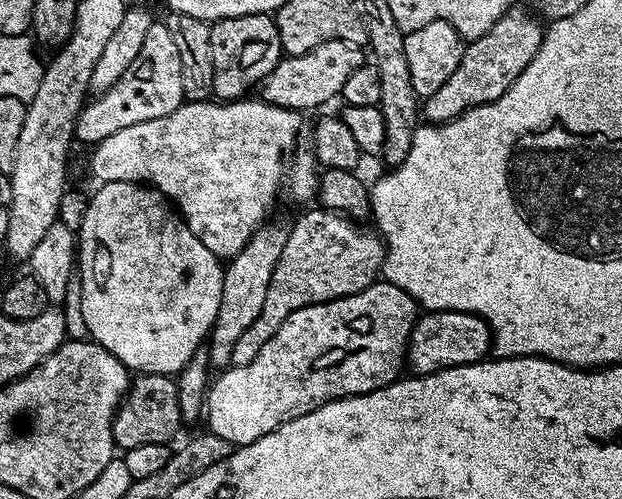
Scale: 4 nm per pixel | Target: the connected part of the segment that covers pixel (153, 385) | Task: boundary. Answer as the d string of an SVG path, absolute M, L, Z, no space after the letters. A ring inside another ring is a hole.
M143 373L134 376L130 380L129 390L117 406L116 415L113 416L114 446L124 451L148 444L169 445L180 429L183 429L183 422L176 380L167 373Z

